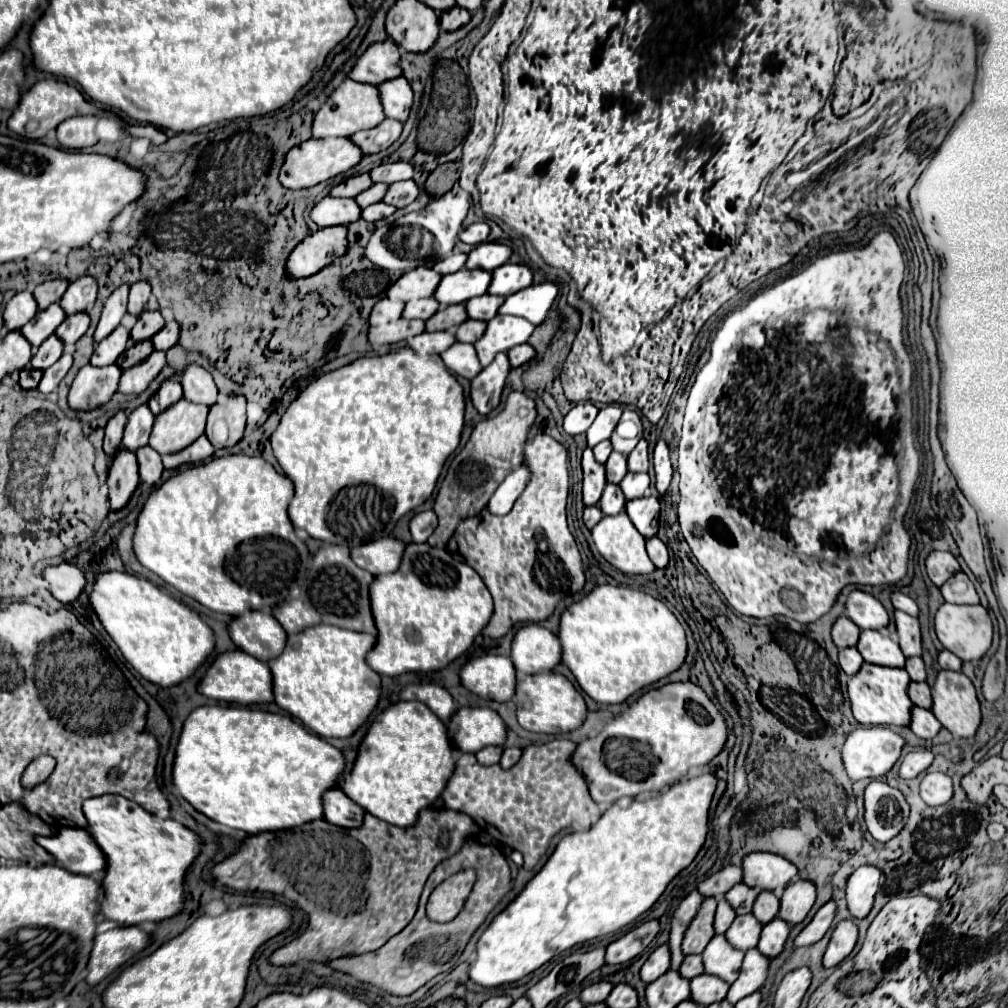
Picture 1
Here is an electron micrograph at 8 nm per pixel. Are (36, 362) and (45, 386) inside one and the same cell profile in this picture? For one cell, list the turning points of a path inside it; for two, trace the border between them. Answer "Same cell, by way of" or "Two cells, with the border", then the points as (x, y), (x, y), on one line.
Two cells, with the border (43, 370), (49, 368), (60, 359), (65, 345)

